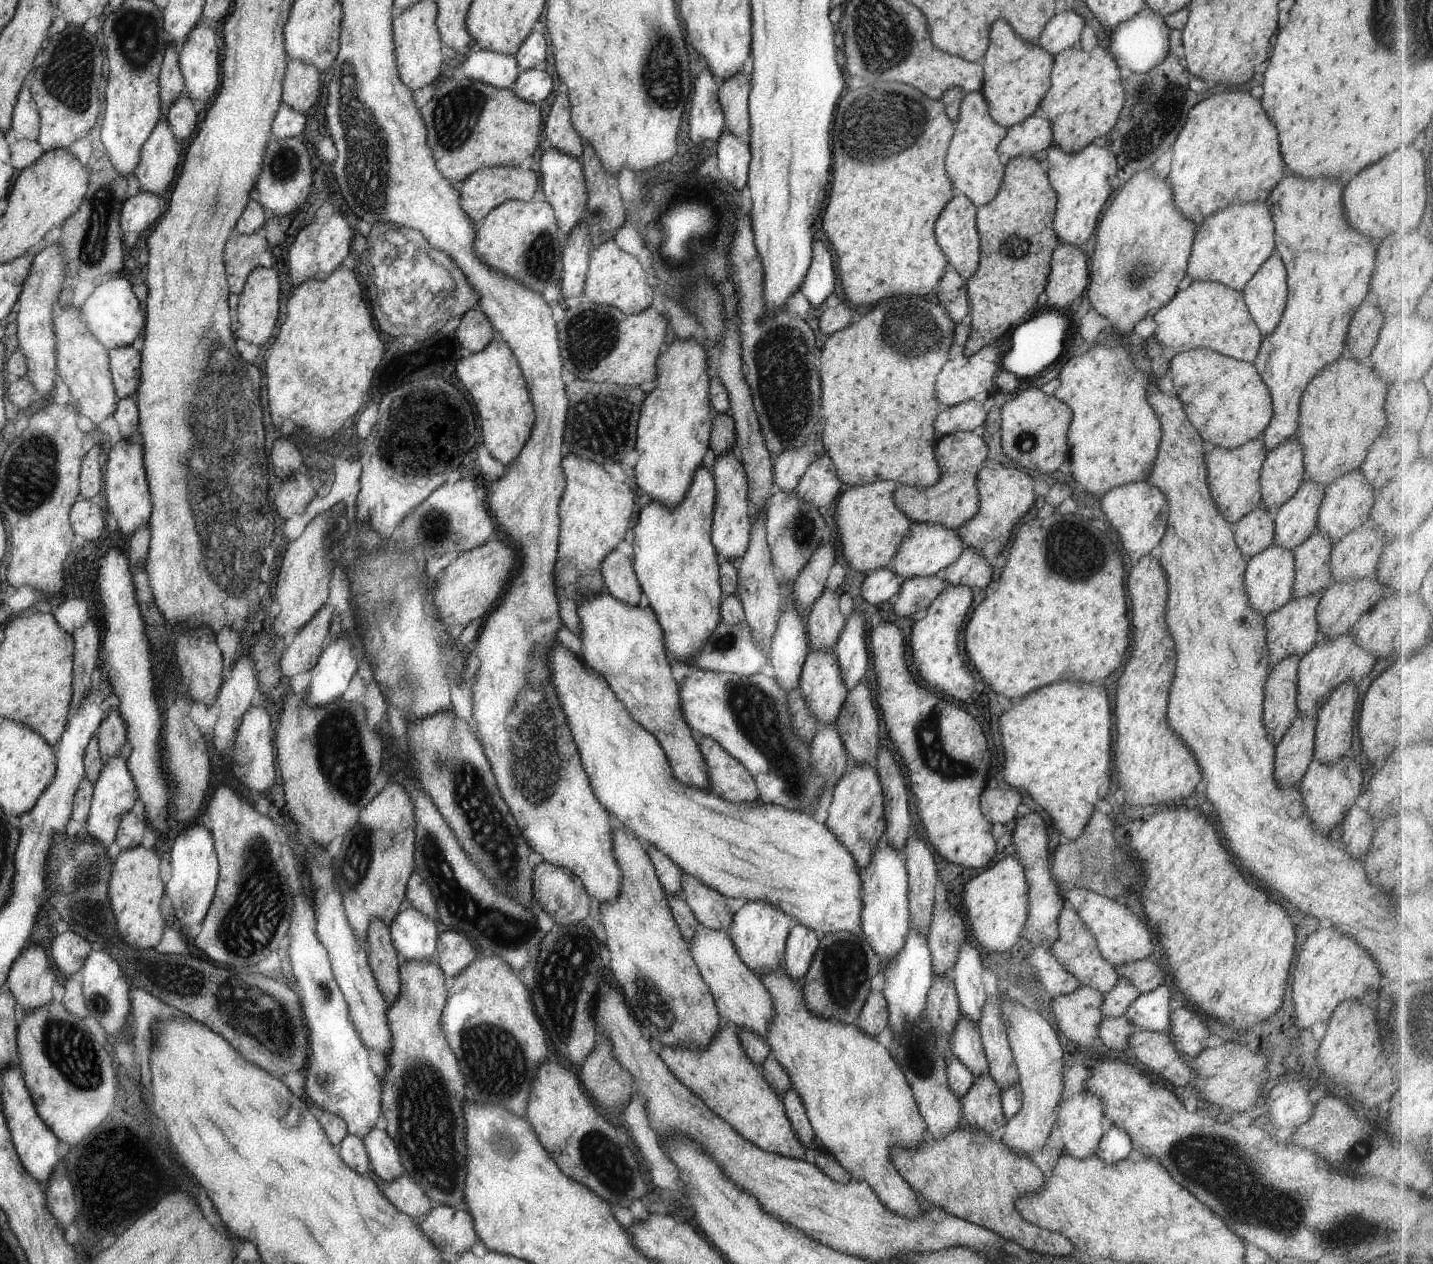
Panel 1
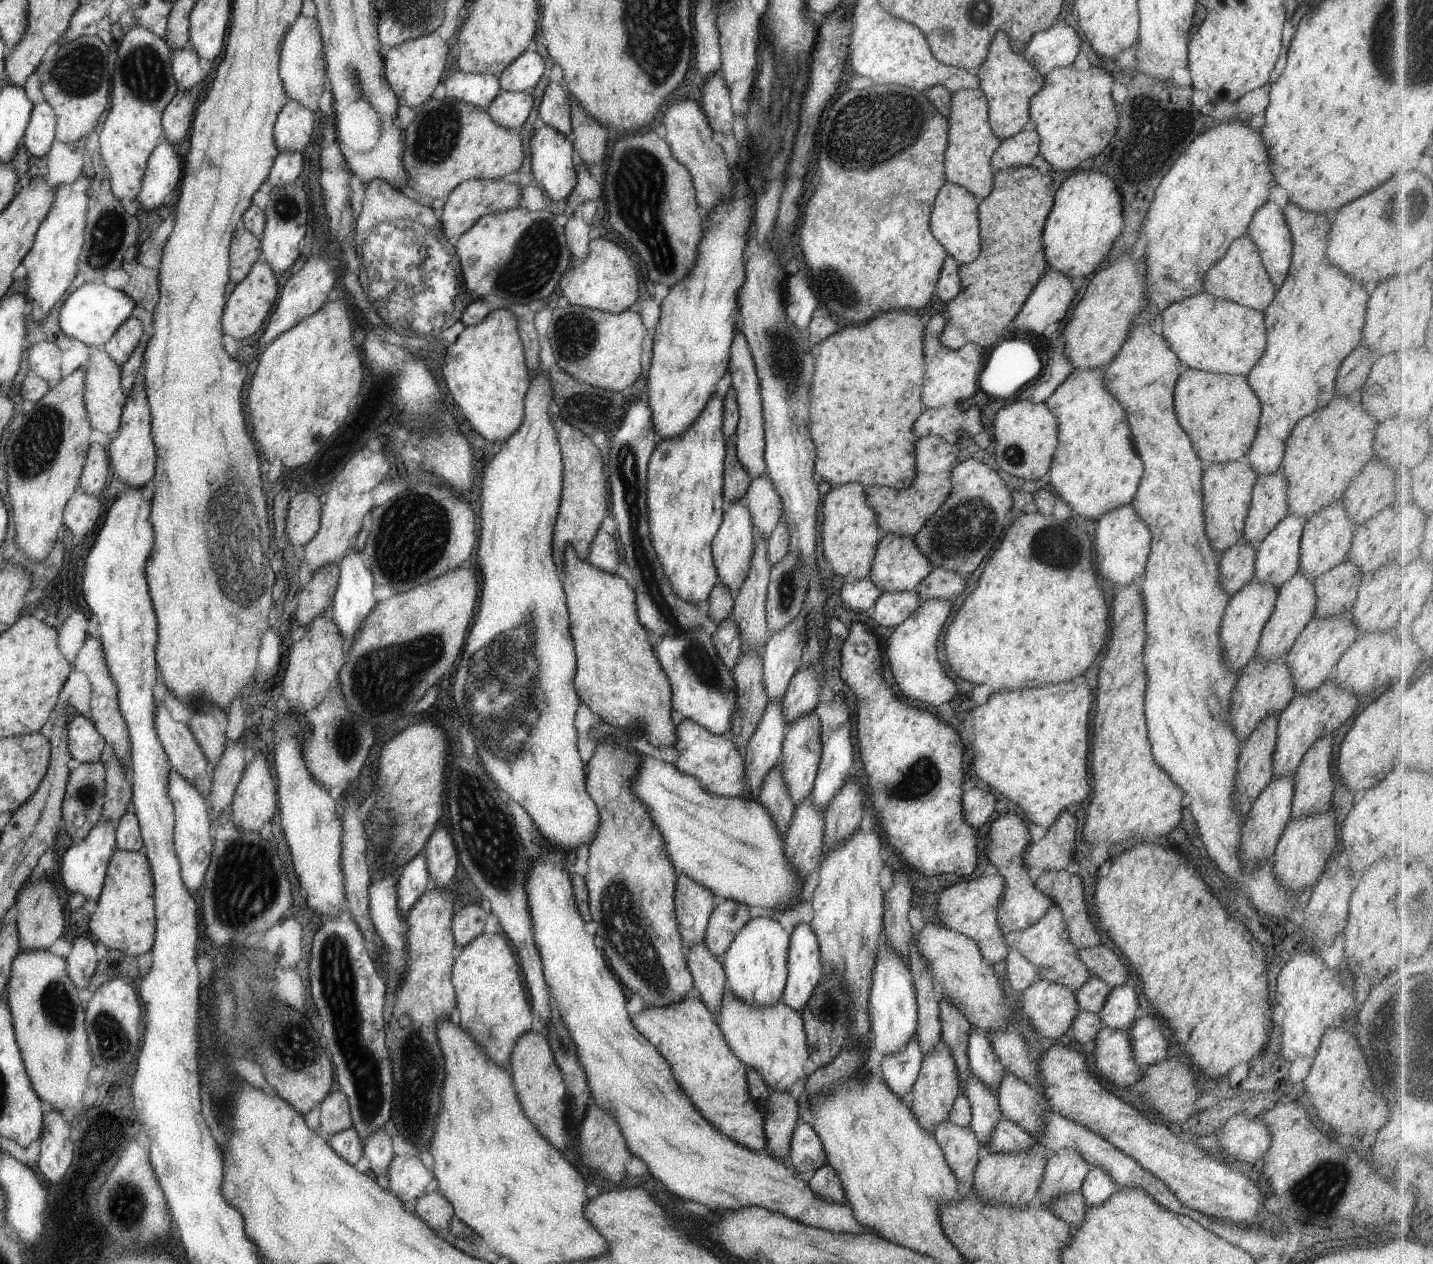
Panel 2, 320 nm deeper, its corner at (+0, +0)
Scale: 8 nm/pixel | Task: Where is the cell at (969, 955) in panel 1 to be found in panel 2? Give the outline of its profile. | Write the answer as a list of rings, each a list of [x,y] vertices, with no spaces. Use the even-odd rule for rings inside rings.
[[[973,1028],[969,1036],[967,1055],[971,1074],[997,1096],[1006,1070],[994,1054],[986,1032]]]

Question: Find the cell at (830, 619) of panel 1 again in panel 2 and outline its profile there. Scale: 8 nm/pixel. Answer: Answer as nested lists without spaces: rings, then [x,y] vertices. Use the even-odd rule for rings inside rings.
[[[814,662],[807,663],[804,670],[798,671],[790,684],[786,694],[781,698],[781,709],[785,723],[790,726],[800,717],[812,713],[818,704],[820,682],[816,678]]]

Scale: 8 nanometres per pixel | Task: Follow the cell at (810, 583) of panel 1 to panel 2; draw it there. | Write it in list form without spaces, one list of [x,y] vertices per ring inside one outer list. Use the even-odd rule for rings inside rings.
[[[803,616],[793,620],[785,629],[772,633],[762,652],[763,687],[770,701],[780,701],[786,694],[792,677],[801,666],[808,623]]]

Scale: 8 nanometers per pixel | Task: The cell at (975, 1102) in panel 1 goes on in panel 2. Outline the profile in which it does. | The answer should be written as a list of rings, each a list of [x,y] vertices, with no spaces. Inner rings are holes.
[[[1001,1118],[1000,1122],[995,1126],[992,1131],[989,1143],[985,1145],[990,1150],[990,1153],[1002,1153],[1002,1154],[1018,1154],[1029,1151],[1037,1143],[1029,1132],[1026,1132],[1021,1126],[1018,1126],[1015,1122],[1008,1119]]]

